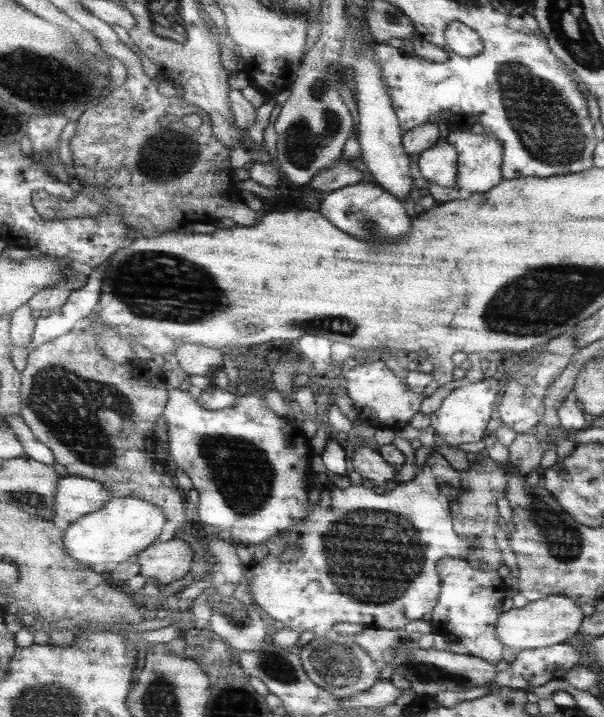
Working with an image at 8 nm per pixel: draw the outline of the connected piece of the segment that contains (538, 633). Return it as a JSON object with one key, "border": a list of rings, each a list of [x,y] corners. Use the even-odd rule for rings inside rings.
{"border":[[[550,595],[527,602],[523,608],[506,605],[494,624],[494,636],[497,642],[505,646],[505,649],[511,650],[513,654],[517,654],[523,650],[543,648],[571,640],[584,616],[570,599],[559,595]]]}

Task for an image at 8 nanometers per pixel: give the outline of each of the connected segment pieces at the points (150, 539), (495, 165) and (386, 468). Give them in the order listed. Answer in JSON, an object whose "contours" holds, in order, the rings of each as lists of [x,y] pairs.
{"contours":[[[[112,497],[101,510],[79,518],[65,530],[65,549],[73,559],[93,569],[108,570],[111,566],[128,561],[153,545],[163,532],[167,517],[159,505],[147,499]]],[[[470,130],[444,133],[447,144],[451,144],[456,150],[455,186],[457,189],[465,188],[471,193],[482,193],[492,186],[499,184],[501,178],[501,145],[499,139],[491,133],[483,132],[480,135],[473,134]]],[[[368,445],[356,447],[353,465],[354,474],[369,479],[374,488],[389,486],[396,474],[396,471],[381,459],[377,450]]]]}

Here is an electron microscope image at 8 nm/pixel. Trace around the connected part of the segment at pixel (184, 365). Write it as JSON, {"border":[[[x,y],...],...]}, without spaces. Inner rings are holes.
{"border":[[[187,344],[176,349],[176,359],[180,368],[189,376],[211,376],[221,370],[223,362],[221,350],[205,346]]]}

